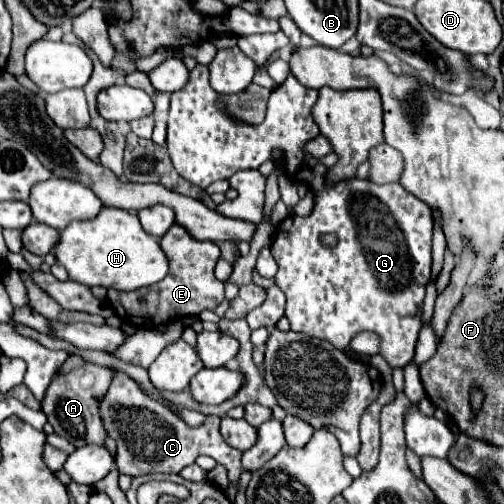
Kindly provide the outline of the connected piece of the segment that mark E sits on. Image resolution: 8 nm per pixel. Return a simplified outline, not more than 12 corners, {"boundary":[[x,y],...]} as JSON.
{"boundary":[[181,225],[161,239],[163,281],[107,291],[113,311],[141,329],[217,309],[225,285],[213,241]]}

